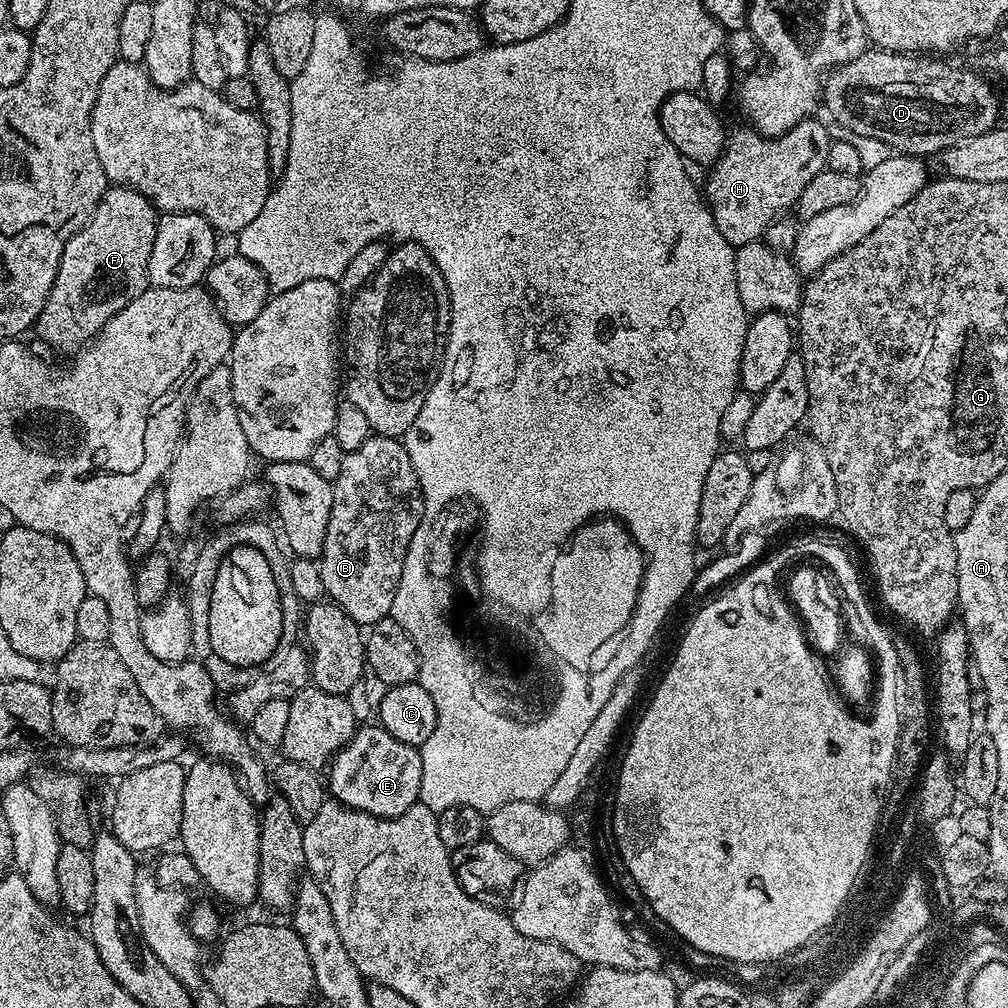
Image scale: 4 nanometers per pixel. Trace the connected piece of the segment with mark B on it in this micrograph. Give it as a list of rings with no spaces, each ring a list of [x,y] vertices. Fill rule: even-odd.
[[[373,434],[369,436],[366,442],[362,442],[362,446],[358,446],[358,450],[344,453],[342,470],[338,474],[338,478],[332,481],[330,522],[326,526],[326,542],[324,543],[324,548],[320,551],[318,563],[322,570],[322,586],[324,587],[327,599],[339,606],[346,614],[350,614],[350,618],[354,618],[356,624],[371,626],[380,620],[387,620],[391,617],[392,607],[394,606],[394,594],[398,594],[398,586],[402,582],[402,566],[406,562],[406,554],[412,549],[414,541],[417,539],[420,523],[422,522],[422,514],[425,510],[420,475],[414,470],[414,462],[410,462],[410,454],[397,437],[377,436]]]

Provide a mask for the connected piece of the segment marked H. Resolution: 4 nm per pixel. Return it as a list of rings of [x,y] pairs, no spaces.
[[[816,119],[798,122],[781,136],[761,136],[748,126],[733,136],[731,133],[724,155],[709,171],[713,172],[708,176],[708,192],[706,188],[706,203],[726,242],[739,246],[760,240],[775,220],[795,209],[810,178],[824,171],[830,137],[828,124]]]

